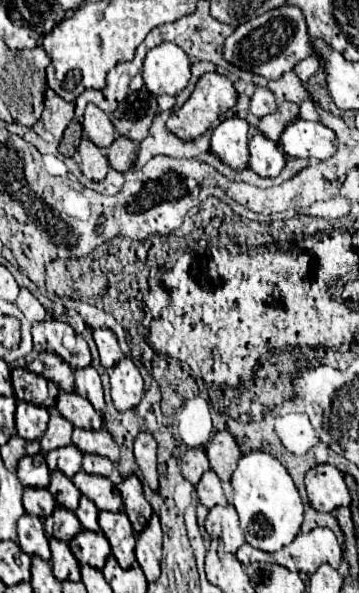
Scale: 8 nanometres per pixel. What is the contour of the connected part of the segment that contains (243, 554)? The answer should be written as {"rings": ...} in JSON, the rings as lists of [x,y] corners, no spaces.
{"rings":[[[317,527],[317,529],[309,531],[309,533],[299,533],[289,545],[285,545],[285,547],[283,547],[281,551],[277,551],[277,553],[263,553],[263,551],[257,551],[257,549],[253,549],[251,545],[245,543],[243,547],[239,547],[239,551],[235,553],[235,557],[237,557],[243,565],[255,563],[255,561],[265,561],[265,563],[283,565],[283,567],[287,567],[289,571],[297,571],[297,573],[307,573],[307,575],[311,575],[311,573],[315,573],[317,567],[323,565],[323,563],[329,563],[331,567],[339,569],[343,551],[341,551],[341,547],[339,547],[339,543],[337,543],[337,539],[335,539],[335,535],[333,535],[331,529],[327,529],[327,527]]]}

